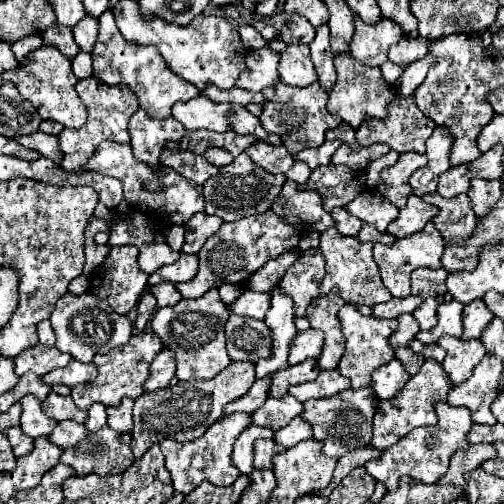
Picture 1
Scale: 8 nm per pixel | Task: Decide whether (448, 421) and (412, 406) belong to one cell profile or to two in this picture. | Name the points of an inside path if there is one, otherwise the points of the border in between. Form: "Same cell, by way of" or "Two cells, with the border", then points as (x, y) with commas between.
Two cells, with the border (382, 451), (396, 444), (403, 436), (412, 432), (415, 428), (435, 425), (438, 422), (435, 404), (440, 401), (447, 401)

